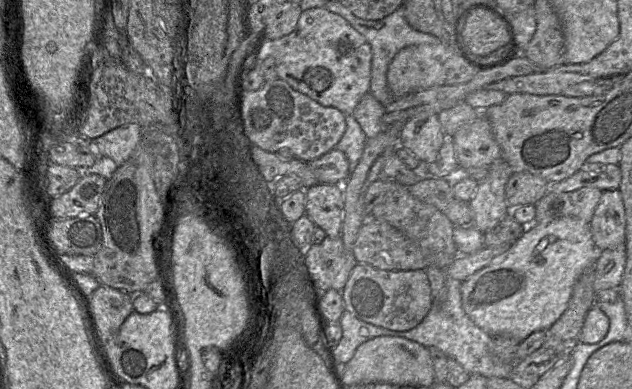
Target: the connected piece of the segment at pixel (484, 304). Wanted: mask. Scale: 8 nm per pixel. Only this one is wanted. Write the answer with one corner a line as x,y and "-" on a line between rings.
562,217
548,224
533,223
526,227
523,234
510,245
505,254
497,257
489,265
483,267
462,281
461,299
463,309
467,316
490,336
504,336
513,338
517,341
522,341
535,331
548,330
552,324
559,319
568,306
576,281
586,269
591,266
595,266
598,257
599,249
596,247
593,241
590,224
574,217

